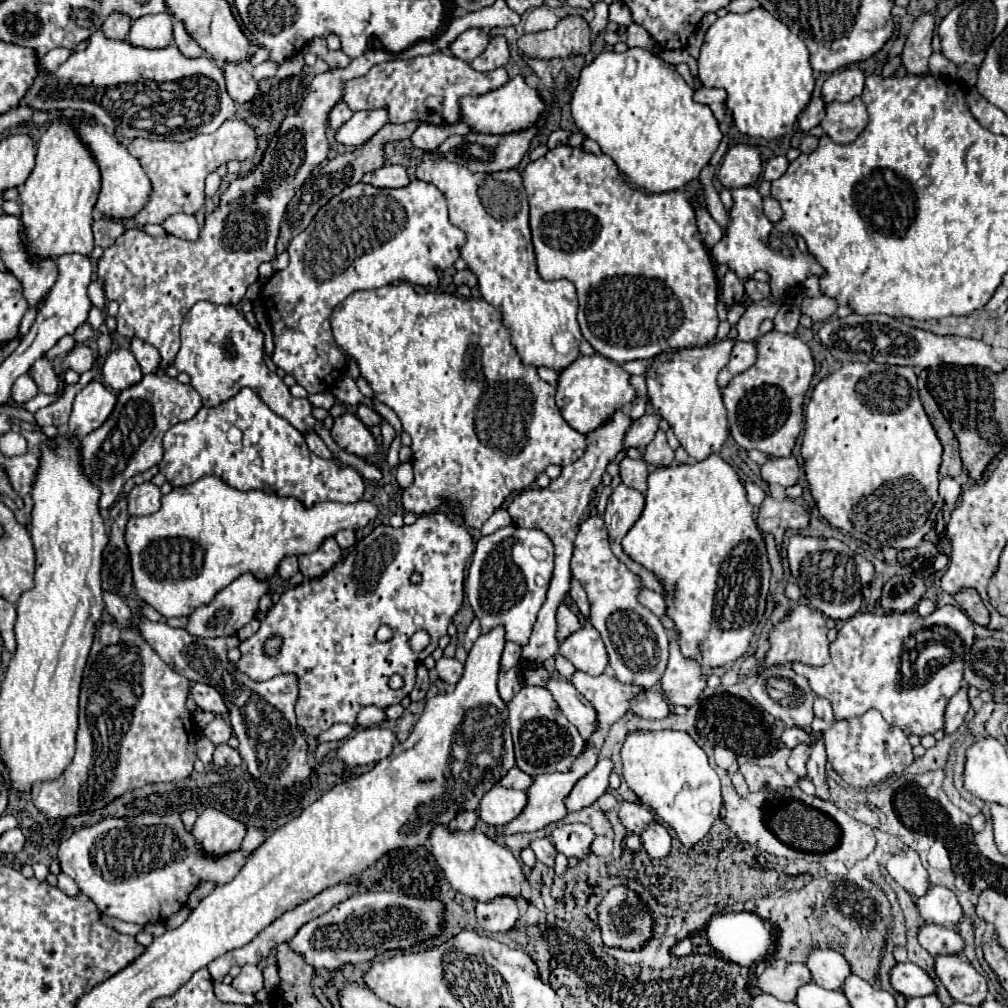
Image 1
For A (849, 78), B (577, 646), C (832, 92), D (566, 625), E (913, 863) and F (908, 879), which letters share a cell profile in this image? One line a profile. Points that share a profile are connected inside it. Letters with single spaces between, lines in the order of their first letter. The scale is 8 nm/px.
A C
B
D
E F

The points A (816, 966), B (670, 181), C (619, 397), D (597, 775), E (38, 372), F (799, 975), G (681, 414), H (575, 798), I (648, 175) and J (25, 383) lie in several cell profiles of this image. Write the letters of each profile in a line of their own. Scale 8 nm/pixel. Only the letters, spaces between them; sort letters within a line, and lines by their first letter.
A
B I
C
D H
E
F
G
J

